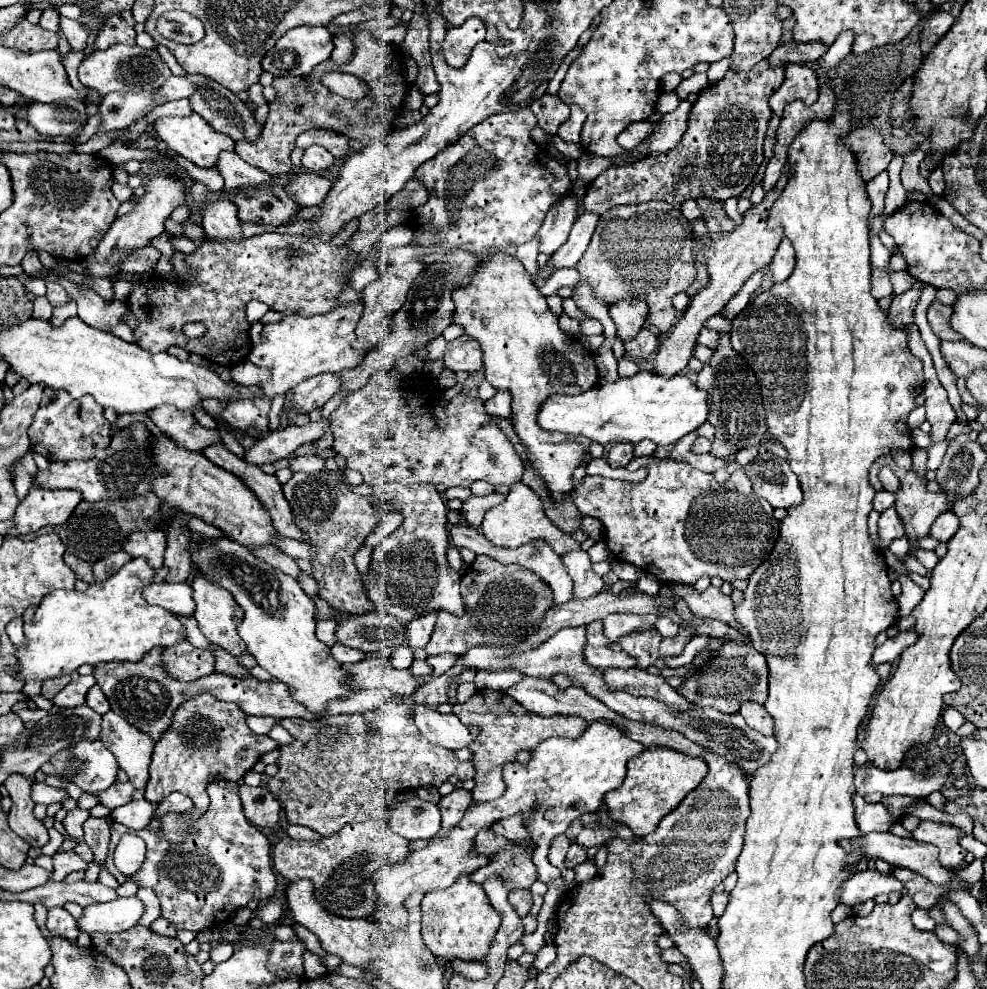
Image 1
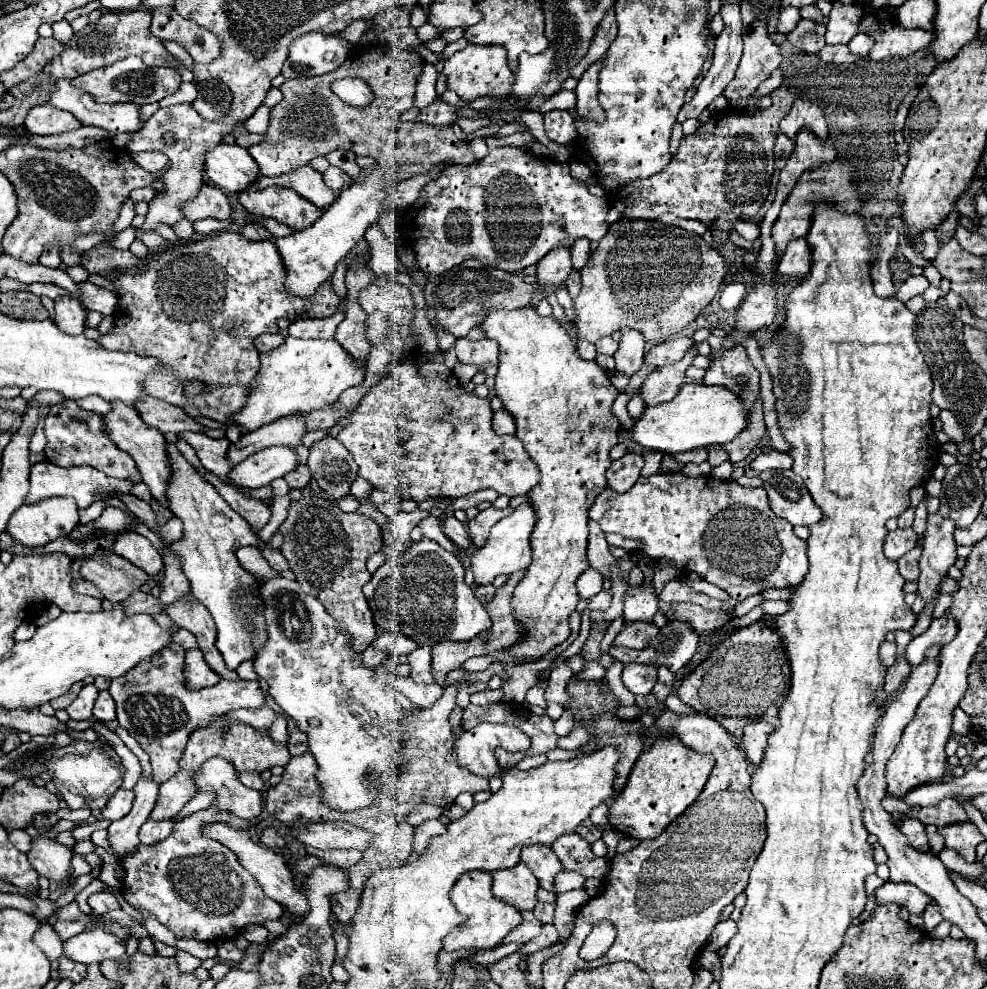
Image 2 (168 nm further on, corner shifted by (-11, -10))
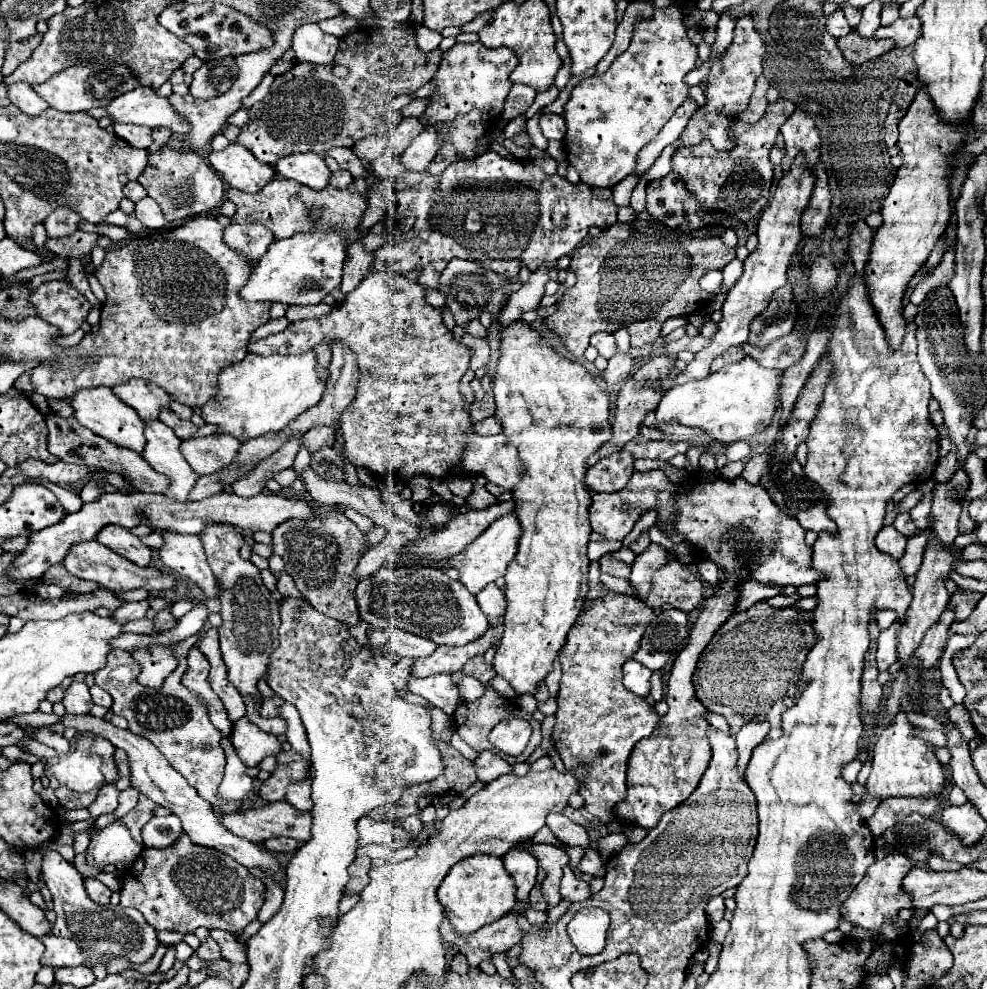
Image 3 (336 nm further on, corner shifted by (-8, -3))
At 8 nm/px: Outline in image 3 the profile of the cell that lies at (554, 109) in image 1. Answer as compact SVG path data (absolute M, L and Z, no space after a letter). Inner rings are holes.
M542 114L540 116L540 128L546 140L564 140L566 134L566 122L558 114Z

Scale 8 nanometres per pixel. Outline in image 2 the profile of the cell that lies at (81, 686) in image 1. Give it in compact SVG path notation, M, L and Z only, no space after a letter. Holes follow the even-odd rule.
M85 685L85 687L79 691L77 699L67 707L69 717L71 717L71 719L77 719L77 721L89 719L89 717L93 715L91 709L93 709L93 705L95 705L97 695L99 695L99 689L97 689L95 685Z

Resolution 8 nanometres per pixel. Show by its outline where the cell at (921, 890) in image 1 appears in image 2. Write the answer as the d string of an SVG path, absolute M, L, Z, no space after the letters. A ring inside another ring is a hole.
M929 903L927 905L927 911L923 913L923 919L925 919L925 931L931 931L933 927L937 927L943 921L937 903Z

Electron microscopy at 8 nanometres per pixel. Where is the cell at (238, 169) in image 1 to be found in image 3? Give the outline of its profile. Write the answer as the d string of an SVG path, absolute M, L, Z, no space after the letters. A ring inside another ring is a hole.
M278 178L266 184L264 190L258 194L246 194L236 188L228 188L226 198L236 206L236 214L232 216L236 224L248 224L248 222L264 224L268 230L272 230L276 240L292 238L296 232L314 232L316 226L320 232L340 228L340 232L344 232L346 246L354 244L360 238L360 218L368 206L366 198L358 192L336 190L332 186L326 186L322 190L312 190L294 180L278 180Z

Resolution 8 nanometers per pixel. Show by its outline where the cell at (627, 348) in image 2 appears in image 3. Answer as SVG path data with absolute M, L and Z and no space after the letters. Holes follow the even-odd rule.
M618 352L614 358L608 360L608 366L606 366L606 370L600 374L600 378L602 378L606 384L616 386L616 384L620 384L620 382L624 382L624 380L628 378L630 370L632 370L632 356Z

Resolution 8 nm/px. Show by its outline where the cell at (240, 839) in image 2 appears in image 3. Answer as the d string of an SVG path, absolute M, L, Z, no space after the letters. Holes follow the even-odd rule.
M66 714L62 718L62 724L66 728L74 728L76 732L90 732L94 736L102 736L106 738L114 748L120 748L128 754L128 760L130 760L130 786L136 788L140 794L148 796L152 802L160 804L160 806L166 806L172 814L176 814L180 820L182 820L182 826L184 826L184 832L190 836L190 840L198 846L206 846L206 848L214 848L218 852L224 852L228 856L232 856L238 864L250 868L250 866L256 866L260 870L268 870L268 872L274 872L278 870L278 862L276 858L266 852L262 846L246 840L246 838L240 838L240 836L234 836L230 830L226 830L222 824L220 824L220 818L216 816L216 812L212 810L212 806L202 800L198 796L198 792L188 784L188 780L184 776L180 776L170 764L168 760L164 760L164 756L156 750L156 746L152 742L148 742L146 738L142 736L136 736L132 734L130 730L120 730L116 726L112 726L110 722L106 722L104 718L94 718L90 714L84 714L84 716L72 716L72 714Z

